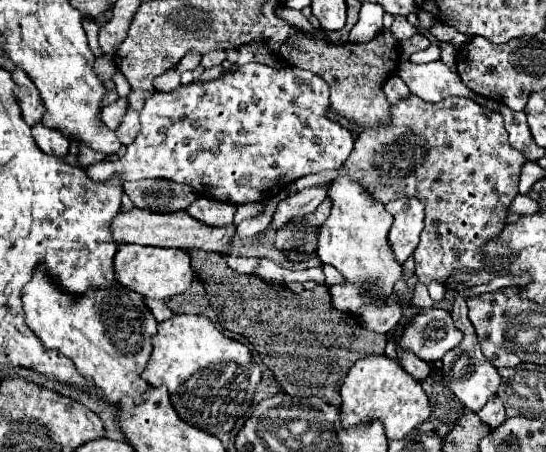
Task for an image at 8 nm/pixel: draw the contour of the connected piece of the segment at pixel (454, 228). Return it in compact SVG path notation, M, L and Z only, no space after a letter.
M407 96L403 100L399 100L397 104L391 106L391 114L389 114L389 124L387 126L377 126L377 128L367 128L363 130L357 138L355 138L355 146L349 154L349 158L343 162L343 166L339 168L339 174L345 174L349 176L353 182L359 182L377 202L381 204L387 204L395 198L401 198L401 196L407 196L407 198L417 198L425 204L425 228L421 232L421 242L419 246L415 248L413 252L413 258L415 258L415 276L421 284L429 284L429 282L441 282L441 284L447 284L449 280L453 280L455 274L477 274L477 272L483 272L485 268L485 244L493 238L497 238L503 228L507 226L507 216L509 216L509 206L513 202L513 198L519 194L517 186L519 186L519 176L521 176L521 168L525 164L525 158L523 154L519 154L519 150L511 148L509 146L509 140L507 140L507 130L503 126L503 118L499 112L491 112L489 108L485 106L479 106L475 100L471 98L461 98L461 96L449 96L441 102L425 102L421 100L419 96Z

